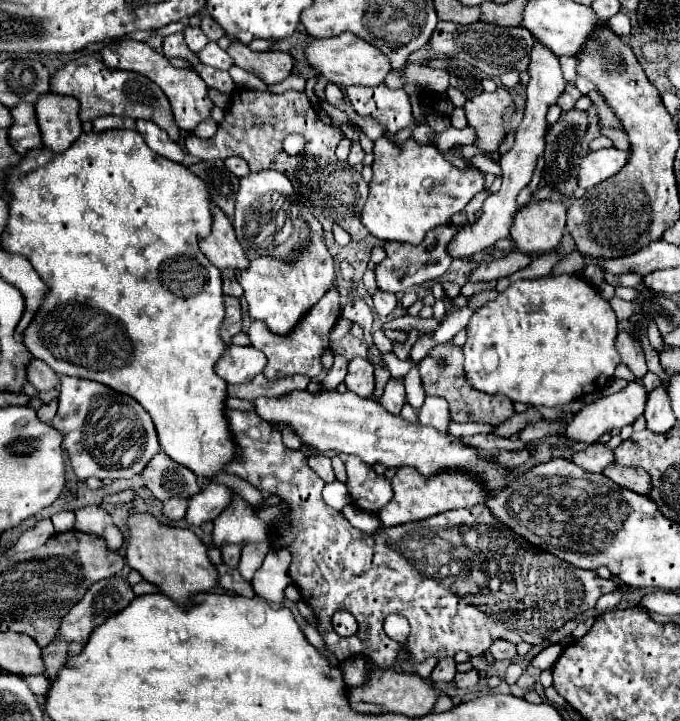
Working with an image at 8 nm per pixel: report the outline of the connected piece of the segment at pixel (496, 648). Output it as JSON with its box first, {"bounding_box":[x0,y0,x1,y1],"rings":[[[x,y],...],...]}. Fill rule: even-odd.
{"bounding_box":[490,641,518,661],"rings":[[[496,641],[492,643],[490,647],[490,653],[496,661],[506,661],[506,659],[514,659],[518,653],[516,653],[516,645],[508,643],[508,641]]]}

